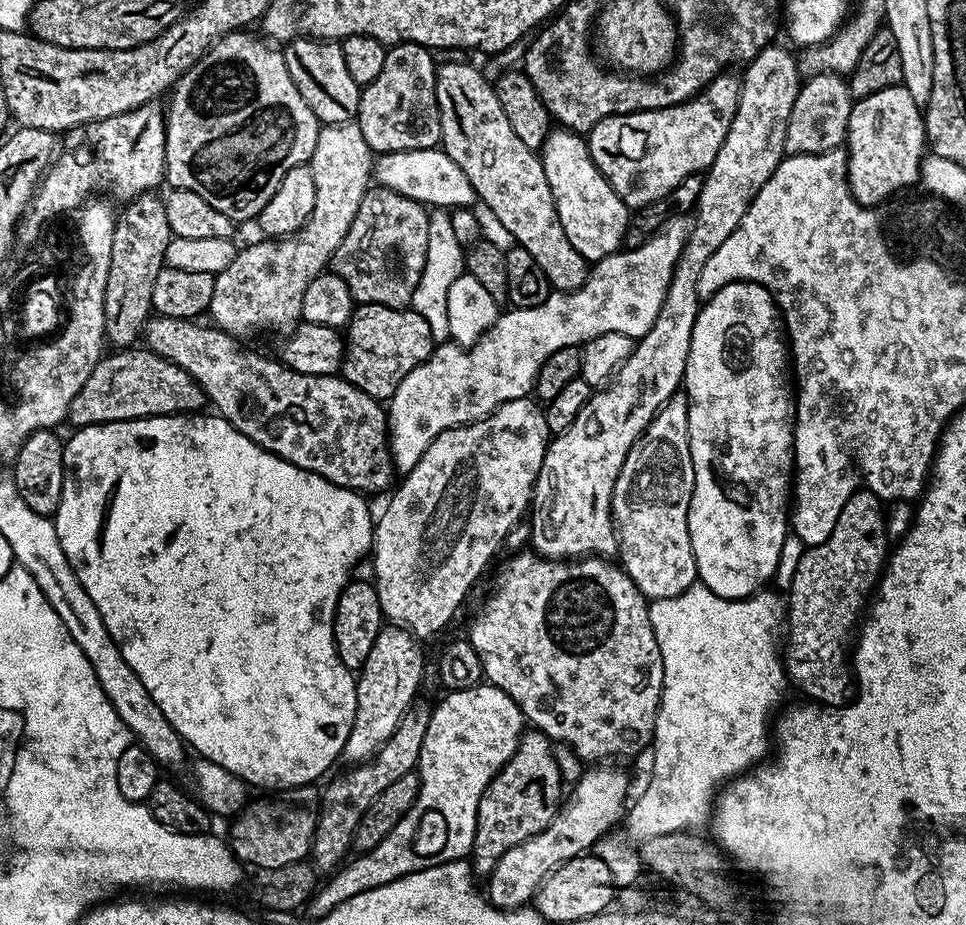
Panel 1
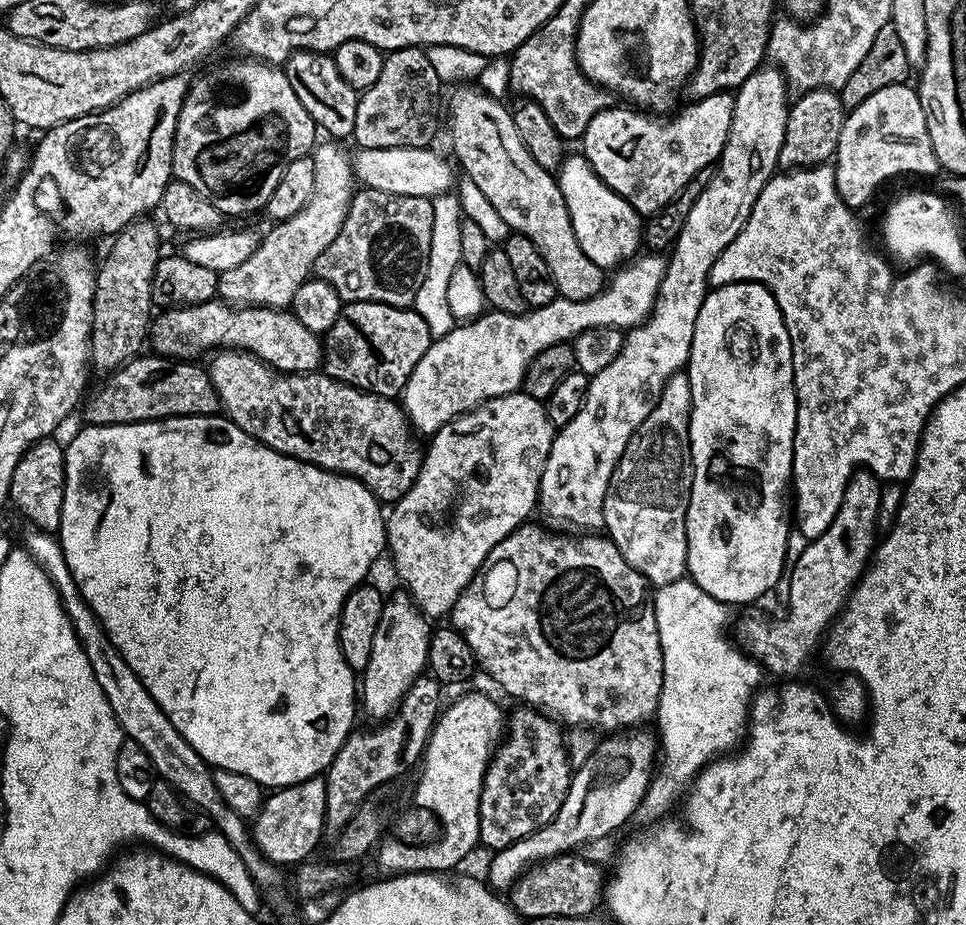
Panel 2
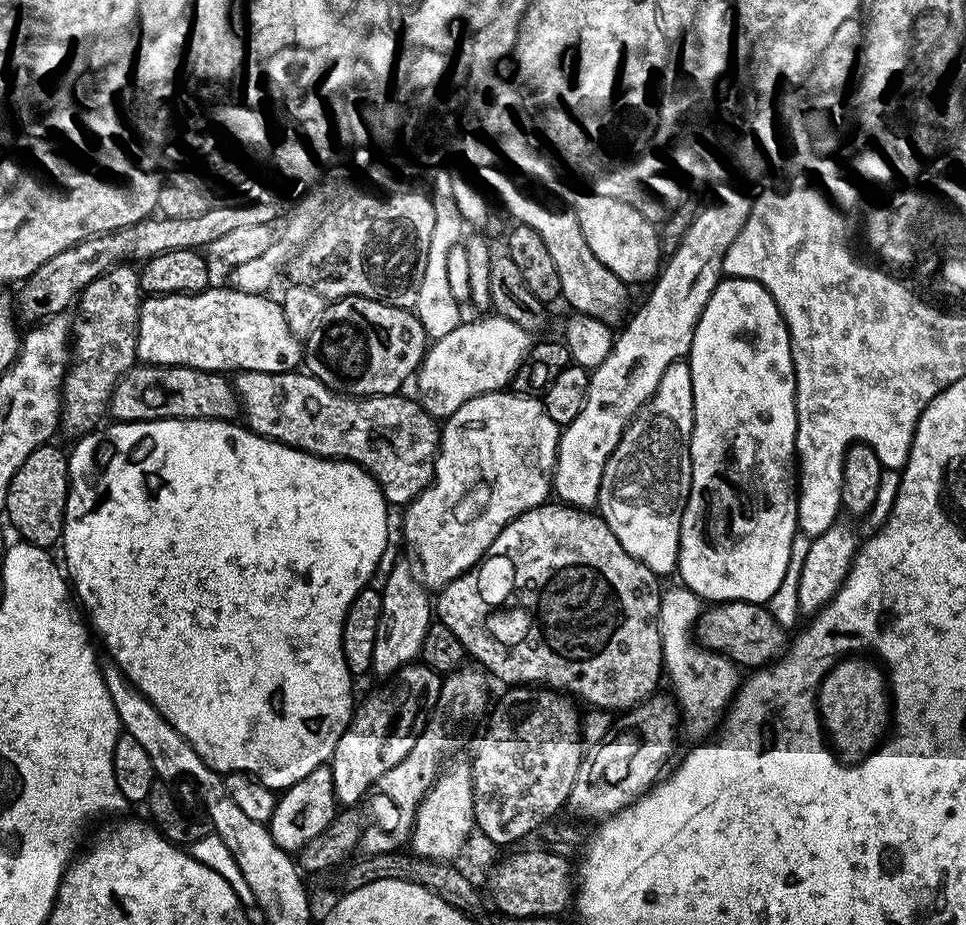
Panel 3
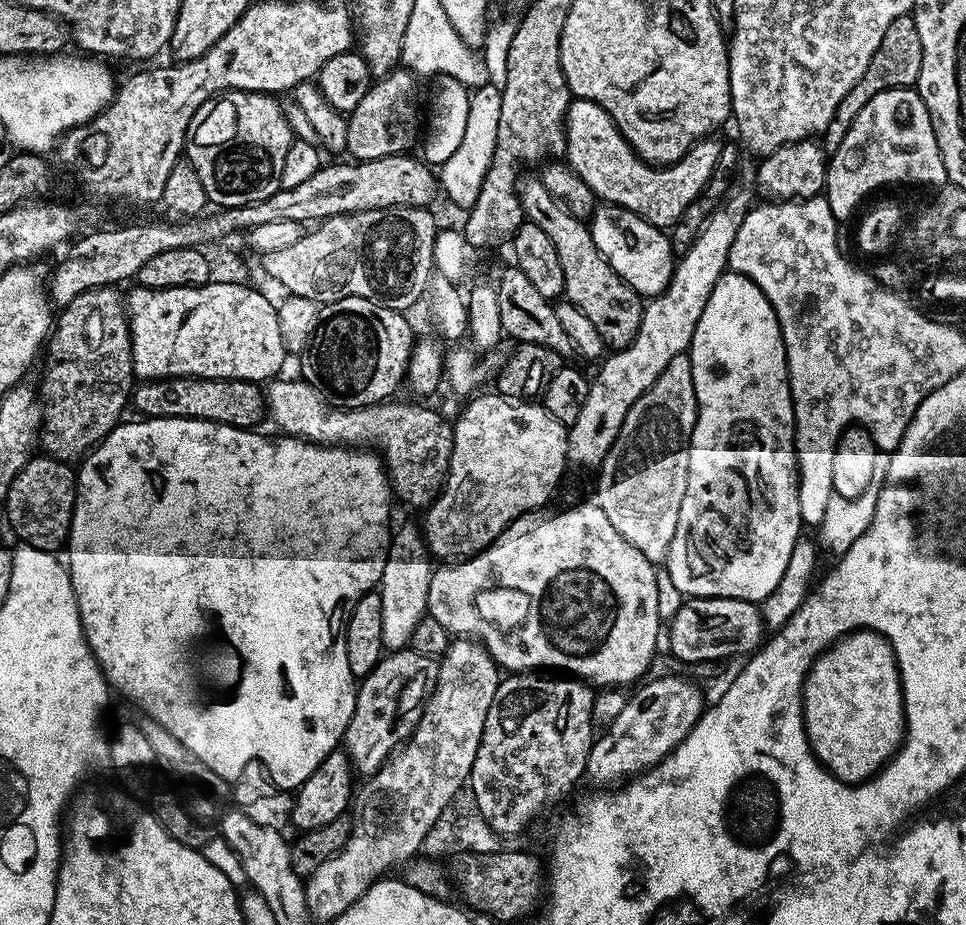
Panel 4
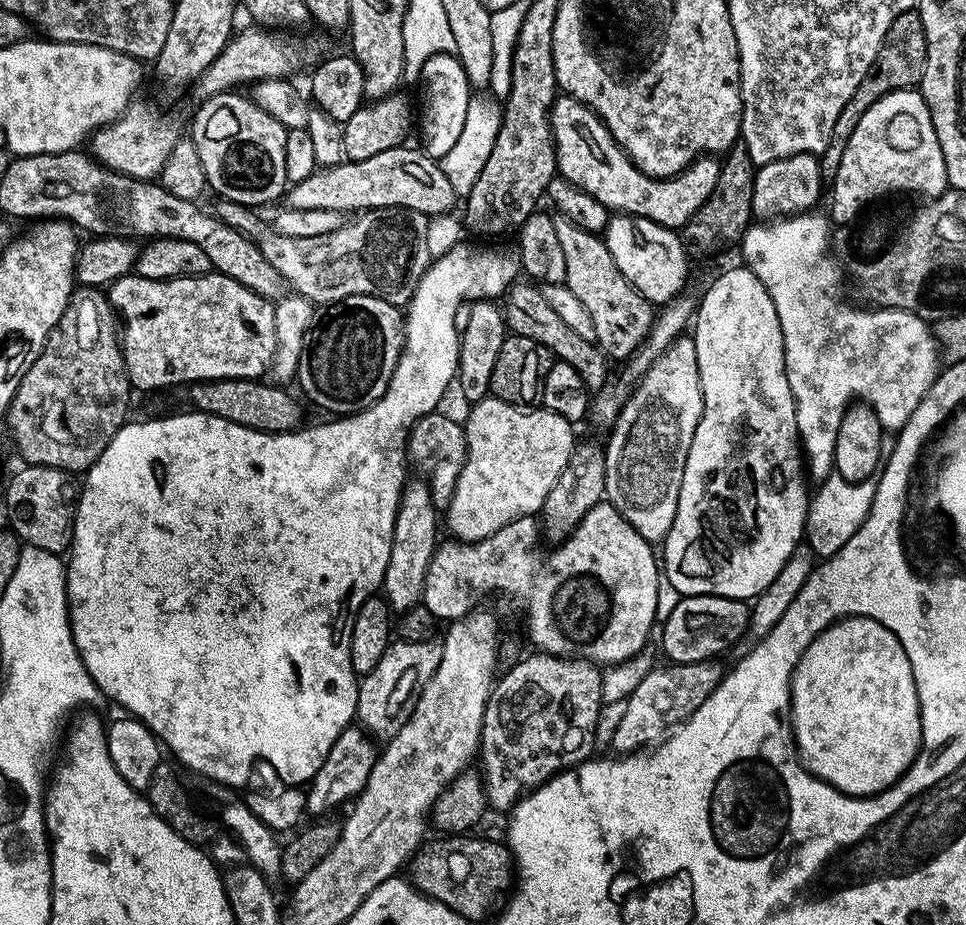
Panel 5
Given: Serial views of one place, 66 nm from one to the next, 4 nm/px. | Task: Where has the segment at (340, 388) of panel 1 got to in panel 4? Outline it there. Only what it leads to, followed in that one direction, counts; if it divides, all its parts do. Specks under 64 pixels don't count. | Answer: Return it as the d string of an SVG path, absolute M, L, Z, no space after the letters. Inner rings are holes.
M276 378L267 385L266 388L266 412L272 420L281 428L283 435L288 438L298 440L306 440L309 444L322 444L325 446L367 446L369 449L378 450L379 455L384 461L384 467L388 474L388 479L392 485L392 490L397 501L400 500L404 504L413 504L419 510L427 509L432 503L434 497L444 486L444 478L448 475L448 463L452 460L452 429L453 425L440 412L435 412L432 408L423 408L420 404L392 404L396 402L381 402L379 404L371 404L365 408L334 408L329 407L321 392L314 390L314 386L310 386L303 378L295 378L296 380L284 380L285 378Z

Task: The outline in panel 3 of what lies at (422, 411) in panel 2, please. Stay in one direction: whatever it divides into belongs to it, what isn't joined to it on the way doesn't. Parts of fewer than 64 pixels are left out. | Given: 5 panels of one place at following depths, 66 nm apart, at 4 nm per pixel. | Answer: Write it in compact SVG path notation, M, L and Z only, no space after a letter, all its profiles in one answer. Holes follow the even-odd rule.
M484 314L481 320L462 322L446 338L431 341L425 351L424 361L420 364L414 385L420 393L420 405L431 416L447 418L470 398L487 392L507 389L516 377L518 366L526 358L534 343L533 333L514 326L510 318L495 314Z

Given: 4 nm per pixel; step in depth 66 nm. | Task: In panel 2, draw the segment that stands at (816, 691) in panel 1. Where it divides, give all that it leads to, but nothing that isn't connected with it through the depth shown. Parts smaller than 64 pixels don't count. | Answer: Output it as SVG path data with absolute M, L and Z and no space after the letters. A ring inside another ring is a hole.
M857 470L848 480L846 490L842 494L842 502L838 506L838 514L834 514L834 522L826 526L826 530L818 538L807 541L804 549L796 556L796 568L800 573L796 576L796 593L788 600L788 613L781 620L768 620L762 613L756 612L753 616L744 616L740 621L735 621L734 640L743 651L747 652L757 664L768 668L776 678L796 678L800 671L812 660L812 655L818 652L826 633L848 603L852 589L856 587L864 570L868 566L872 553L878 543L877 520L880 516L880 500L882 481L873 472Z

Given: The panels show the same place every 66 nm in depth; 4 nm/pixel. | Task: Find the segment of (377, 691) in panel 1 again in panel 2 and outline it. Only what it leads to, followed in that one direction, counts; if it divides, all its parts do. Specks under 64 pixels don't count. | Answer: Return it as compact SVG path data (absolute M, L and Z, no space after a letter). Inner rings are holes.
M403 590L389 595L384 602L382 618L378 618L378 630L374 630L374 643L370 650L370 662L366 662L362 675L358 680L358 696L362 701L362 712L372 722L383 722L396 711L400 699L410 690L410 686L428 668L428 641L430 639L429 617L425 616L415 604L412 597Z

